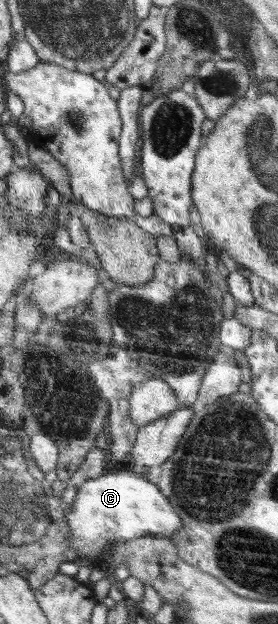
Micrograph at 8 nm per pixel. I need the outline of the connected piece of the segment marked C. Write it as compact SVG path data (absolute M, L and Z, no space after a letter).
M144 471L106 472L101 477L89 479L77 487L75 502L66 508L65 514L76 561L92 566L91 559L95 559L109 541L134 540L146 534L169 538L184 527L179 513L167 501L159 486L149 482L145 474Z

